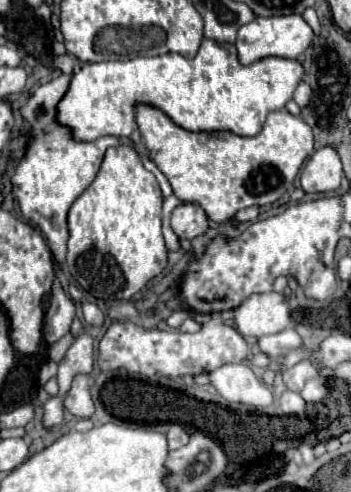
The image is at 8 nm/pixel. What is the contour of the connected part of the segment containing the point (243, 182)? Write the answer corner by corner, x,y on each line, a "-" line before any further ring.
135,104
135,122
143,132
145,146
151,160
167,176
173,194
185,202
197,202
213,222
227,222
237,210
247,206
261,206
277,202
293,184
303,160
313,152
313,132
299,118
287,110
269,112
263,130
253,138
243,138
233,132
191,132
177,126
163,110
149,104

